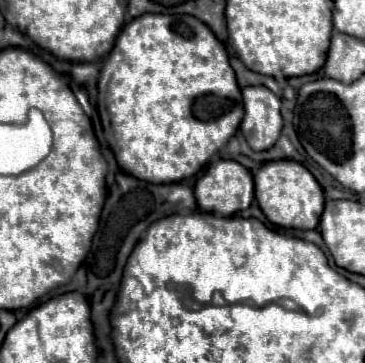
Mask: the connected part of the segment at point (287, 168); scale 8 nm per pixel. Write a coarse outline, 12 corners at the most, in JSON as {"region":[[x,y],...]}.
{"region":[[267,161],[254,198],[271,223],[315,229],[323,191],[301,163]]}

